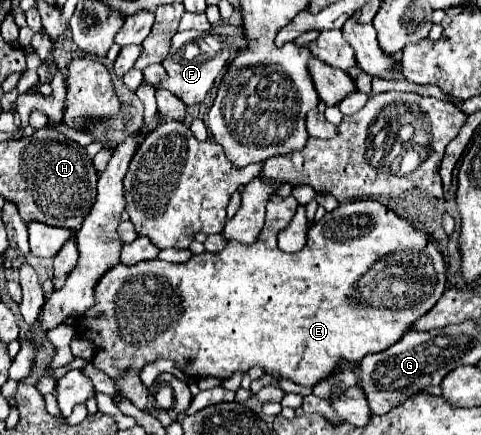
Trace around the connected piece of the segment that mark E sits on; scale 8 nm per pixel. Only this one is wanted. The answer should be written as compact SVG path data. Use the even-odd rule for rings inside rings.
M272 194L270 200L268 200L268 206L266 206L264 230L260 234L260 240L252 246L244 246L240 242L230 240L222 252L218 252L218 254L204 252L204 254L192 256L184 264L172 264L172 262L164 262L164 260L154 258L154 260L138 262L136 266L124 266L124 264L112 266L112 270L108 270L108 274L104 274L104 278L100 278L100 284L96 284L96 302L94 302L92 310L88 310L88 314L82 314L76 320L78 336L86 338L90 344L96 346L96 352L92 356L92 364L98 370L102 370L104 374L112 376L116 380L116 390L122 392L124 398L128 398L140 410L148 408L148 388L140 380L140 370L146 364L160 360L160 358L174 360L176 366L182 368L182 372L186 372L192 378L216 376L216 378L224 380L224 378L230 378L230 374L236 372L236 370L246 372L248 368L260 366L276 378L286 378L286 380L292 380L292 382L302 384L302 386L314 386L316 382L320 382L322 378L326 378L334 370L334 366L340 358L346 358L352 364L358 364L366 354L374 354L374 352L382 352L382 350L390 348L396 340L402 338L404 332L408 332L408 328L420 316L424 316L440 300L444 286L446 286L446 266L444 266L442 254L438 250L438 244L432 238L428 238L424 232L414 230L410 222L396 216L392 210L388 210L380 202L356 200L356 202L340 204L336 210L326 212L320 222L312 222L308 226L308 240L306 240L306 246L302 250L284 252L284 250L278 248L276 236L290 224L290 220L294 218L296 206L298 206L298 202L296 202L294 196L280 198L278 194Z

